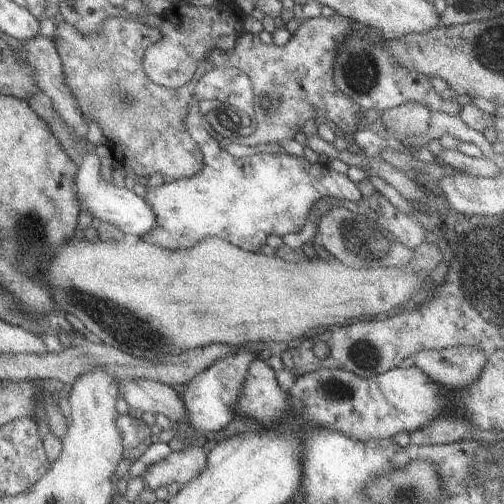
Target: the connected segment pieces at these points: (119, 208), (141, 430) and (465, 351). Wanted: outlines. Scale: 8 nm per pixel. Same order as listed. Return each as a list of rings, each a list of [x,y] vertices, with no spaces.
[[[95,152],[85,154],[83,160],[77,165],[73,188],[75,188],[75,200],[77,200],[79,210],[84,209],[91,218],[103,220],[114,226],[125,235],[126,239],[141,238],[155,224],[155,214],[146,200],[136,196],[129,189],[117,187],[112,182],[100,177],[99,158]]]
[[[132,413],[119,414],[115,420],[115,428],[119,432],[123,458],[133,464],[149,448],[151,443],[149,426],[137,419]]]
[[[457,345],[445,349],[423,349],[410,355],[415,368],[419,368],[431,382],[441,384],[441,388],[447,394],[455,394],[457,390],[465,390],[469,384],[473,384],[477,380],[477,376],[481,374],[483,366],[488,358],[488,353],[481,349],[470,346]]]

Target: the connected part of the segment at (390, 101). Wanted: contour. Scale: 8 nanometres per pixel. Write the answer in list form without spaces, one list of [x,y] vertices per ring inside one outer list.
[[[361,23],[351,26],[351,32],[337,44],[331,80],[341,94],[345,94],[349,100],[366,111],[375,109],[381,113],[404,102],[419,102],[433,113],[445,112],[449,116],[456,115],[460,111],[457,102],[444,101],[433,91],[428,77],[399,66],[397,61],[387,54],[385,39],[379,30]]]

